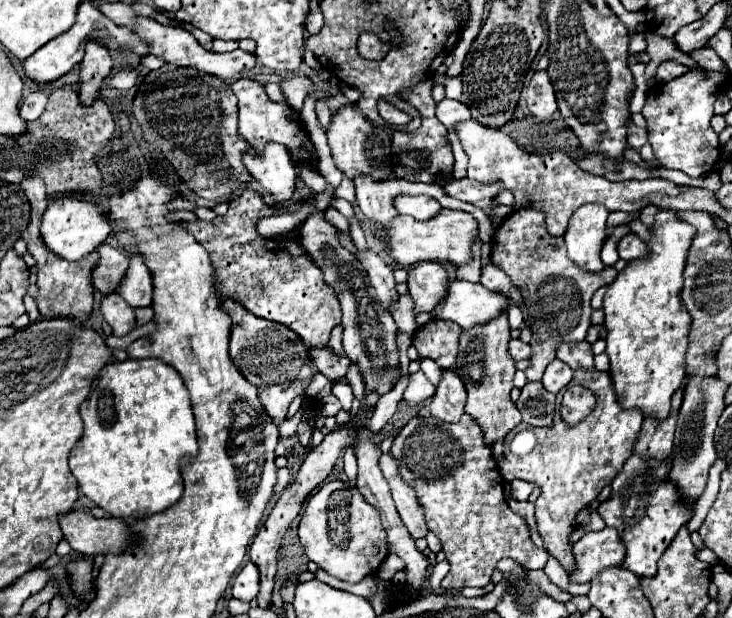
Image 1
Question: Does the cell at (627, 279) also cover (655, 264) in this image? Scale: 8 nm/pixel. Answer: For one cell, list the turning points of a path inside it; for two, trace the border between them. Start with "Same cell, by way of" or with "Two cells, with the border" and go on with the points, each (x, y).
Same cell, by way of (643, 274)

